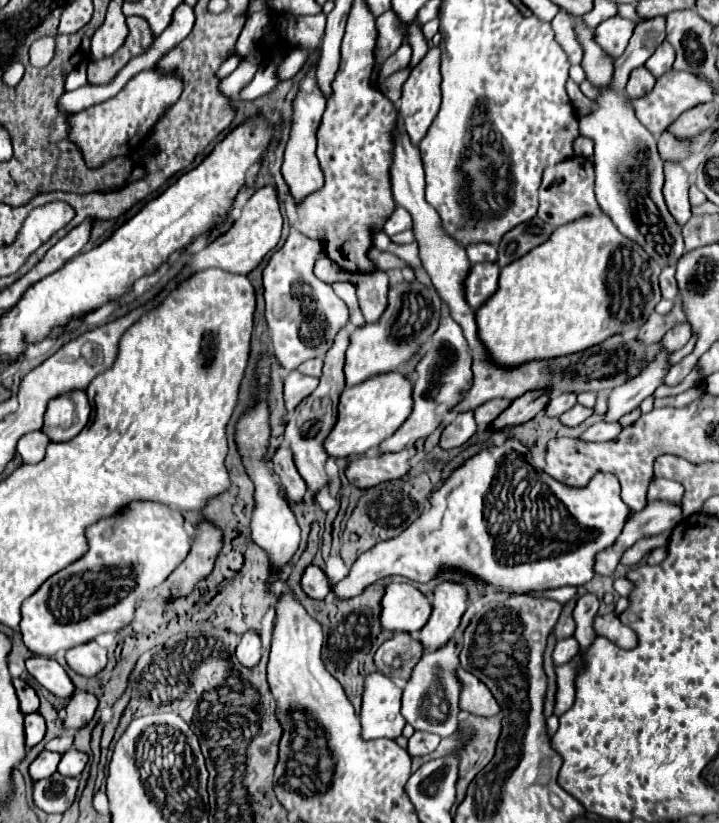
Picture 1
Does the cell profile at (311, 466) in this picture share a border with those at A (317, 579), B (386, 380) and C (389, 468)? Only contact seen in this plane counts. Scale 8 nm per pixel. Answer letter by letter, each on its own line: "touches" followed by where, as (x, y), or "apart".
A: apart
B: touches (334, 425)
C: apart

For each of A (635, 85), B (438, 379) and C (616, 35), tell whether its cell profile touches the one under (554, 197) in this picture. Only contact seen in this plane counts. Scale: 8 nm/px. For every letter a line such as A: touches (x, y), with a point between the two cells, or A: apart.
A: apart
B: apart
C: apart

